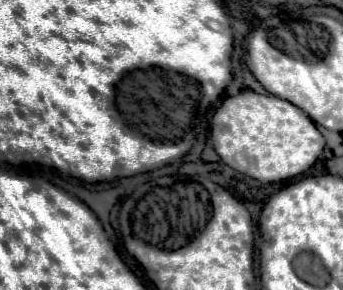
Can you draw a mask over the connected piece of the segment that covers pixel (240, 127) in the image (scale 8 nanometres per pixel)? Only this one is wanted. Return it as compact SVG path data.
M242 90L222 102L212 116L210 138L224 164L260 182L278 182L298 176L306 172L324 150L324 138L308 114L288 100L270 94L262 96L252 90Z

